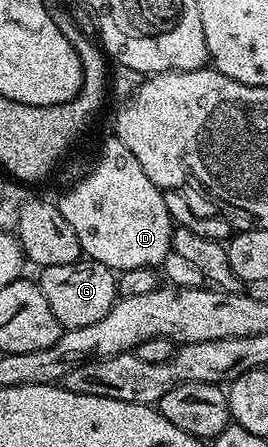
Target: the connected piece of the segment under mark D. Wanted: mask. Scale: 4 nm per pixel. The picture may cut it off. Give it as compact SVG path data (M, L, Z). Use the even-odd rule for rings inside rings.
M108 138L103 144L103 153L99 161L91 168L88 176L83 176L63 197L57 200L61 214L65 214L65 222L73 226L73 234L77 234L80 253L88 260L101 262L116 273L135 272L138 268L155 268L166 256L172 255L171 234L173 221L165 206L163 192L145 170L141 170L141 162L129 154L129 150L117 139Z

